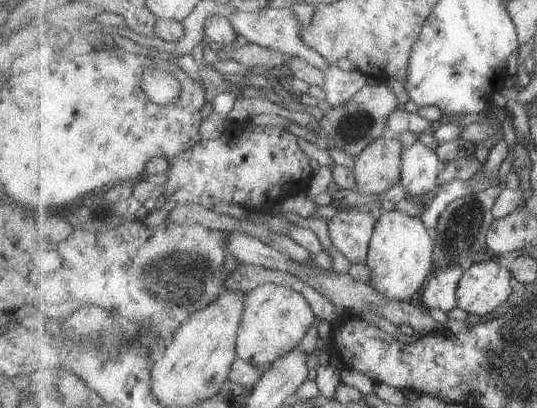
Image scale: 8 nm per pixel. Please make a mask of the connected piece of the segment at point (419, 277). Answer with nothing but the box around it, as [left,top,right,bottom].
[367,209,435,302]

